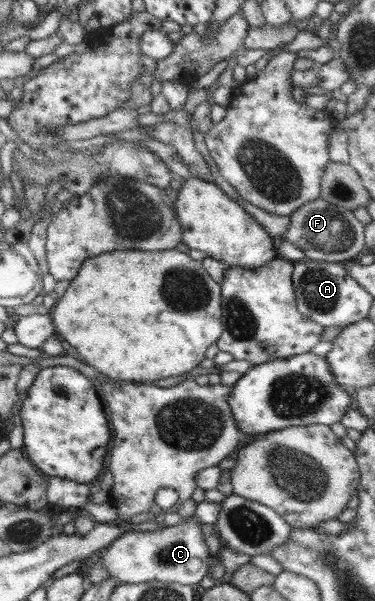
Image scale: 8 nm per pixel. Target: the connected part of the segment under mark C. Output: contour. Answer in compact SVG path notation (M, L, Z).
M191 517L157 531L129 531L110 544L102 564L108 575L118 579L120 584L142 584L148 581L199 585L207 575L210 565L210 551L203 537L201 521Z

